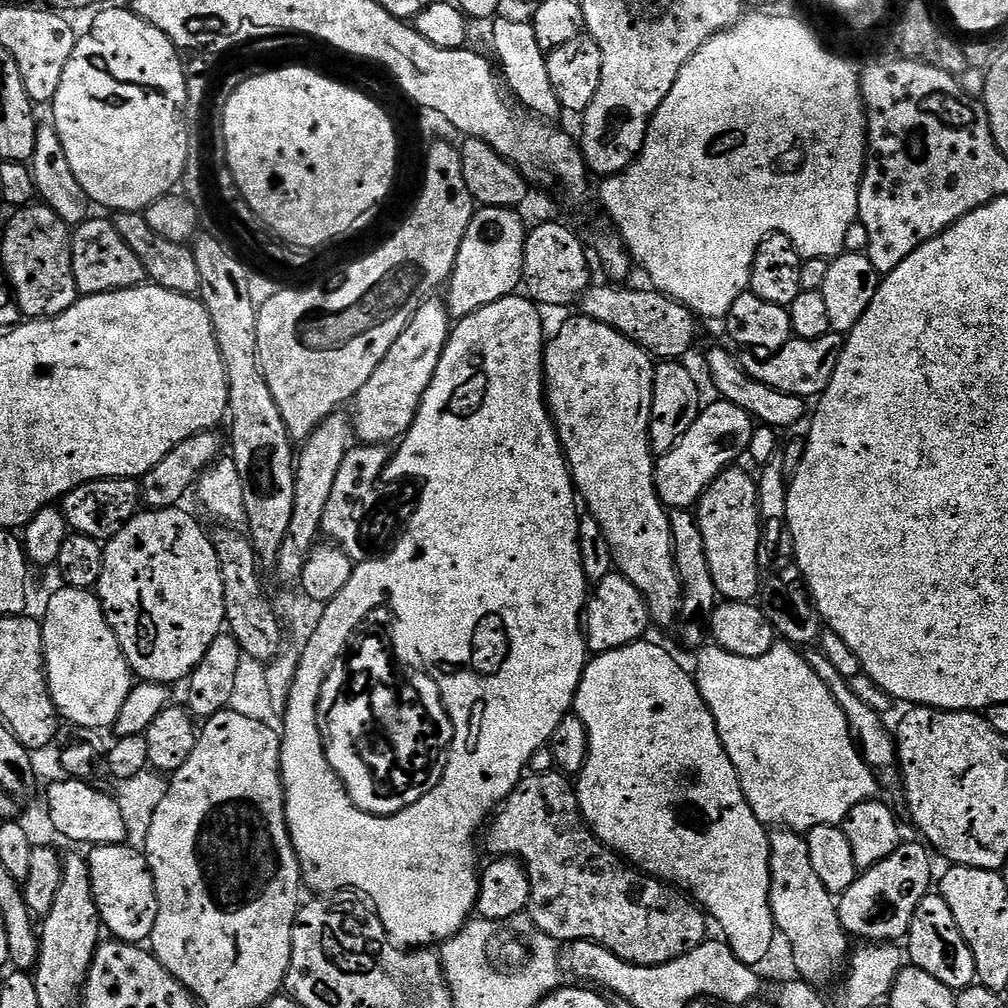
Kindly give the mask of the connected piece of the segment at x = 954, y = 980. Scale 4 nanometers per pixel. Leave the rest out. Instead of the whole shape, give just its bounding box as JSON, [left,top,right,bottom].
[906,894,977,990]

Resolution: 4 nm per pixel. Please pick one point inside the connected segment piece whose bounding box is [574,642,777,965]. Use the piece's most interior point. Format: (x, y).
(657, 787)

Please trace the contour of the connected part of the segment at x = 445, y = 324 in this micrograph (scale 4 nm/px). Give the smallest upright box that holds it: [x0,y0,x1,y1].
[354,299,453,444]

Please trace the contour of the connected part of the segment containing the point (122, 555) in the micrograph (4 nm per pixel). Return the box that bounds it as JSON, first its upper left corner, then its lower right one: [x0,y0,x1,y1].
[98,507,226,686]

